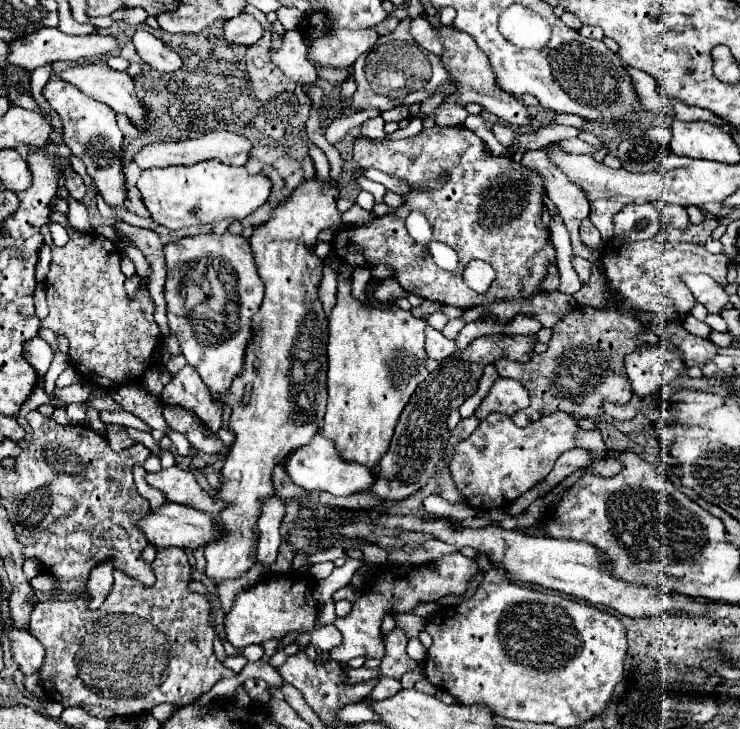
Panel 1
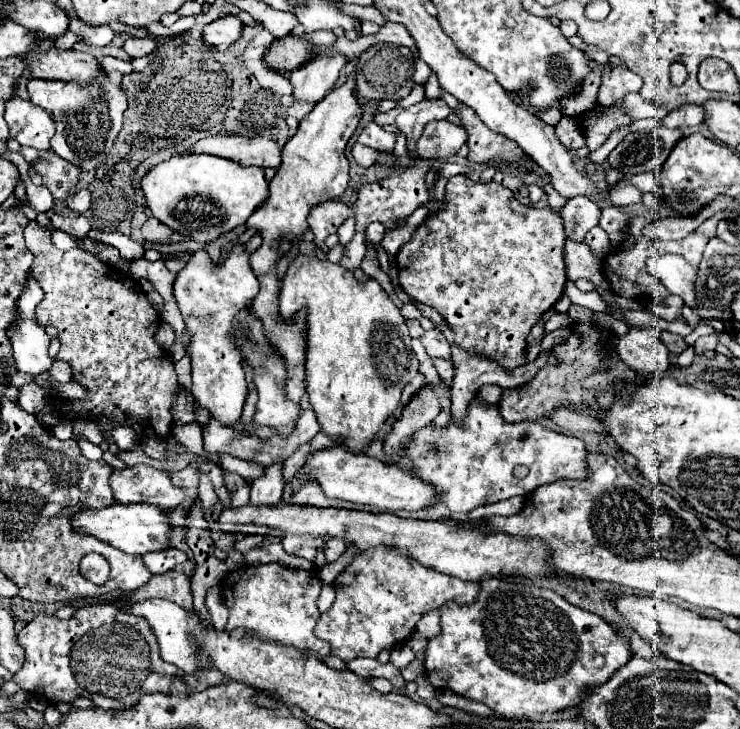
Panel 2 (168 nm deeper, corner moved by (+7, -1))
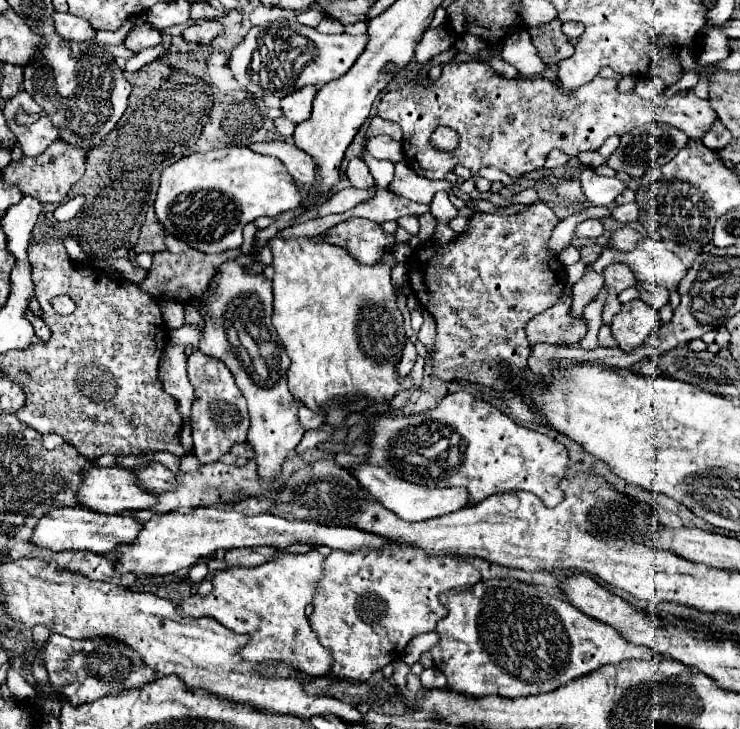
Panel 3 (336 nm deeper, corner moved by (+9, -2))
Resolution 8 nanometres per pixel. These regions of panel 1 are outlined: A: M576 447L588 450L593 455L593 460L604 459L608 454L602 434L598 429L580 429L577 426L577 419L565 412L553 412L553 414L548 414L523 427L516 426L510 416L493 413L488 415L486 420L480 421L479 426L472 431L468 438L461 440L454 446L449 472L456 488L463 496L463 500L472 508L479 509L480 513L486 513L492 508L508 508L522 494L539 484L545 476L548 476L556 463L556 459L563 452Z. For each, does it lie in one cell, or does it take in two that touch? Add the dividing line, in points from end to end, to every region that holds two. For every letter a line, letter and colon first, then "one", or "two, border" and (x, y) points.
A: one

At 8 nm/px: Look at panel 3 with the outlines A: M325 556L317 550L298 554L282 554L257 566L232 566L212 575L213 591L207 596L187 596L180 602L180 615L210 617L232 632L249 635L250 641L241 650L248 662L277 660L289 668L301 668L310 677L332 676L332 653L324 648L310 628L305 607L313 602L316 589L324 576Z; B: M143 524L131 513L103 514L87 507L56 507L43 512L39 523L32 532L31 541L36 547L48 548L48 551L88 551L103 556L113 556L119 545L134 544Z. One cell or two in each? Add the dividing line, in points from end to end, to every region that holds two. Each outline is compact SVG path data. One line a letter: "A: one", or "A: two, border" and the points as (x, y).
A: one
B: one

